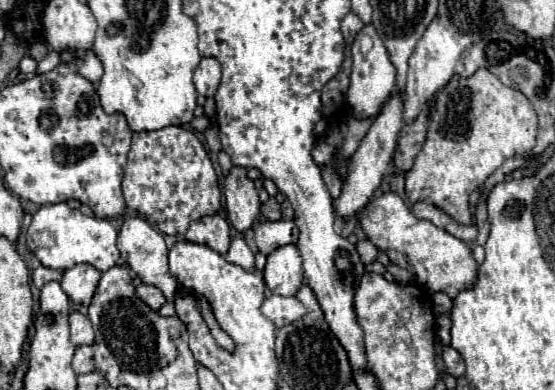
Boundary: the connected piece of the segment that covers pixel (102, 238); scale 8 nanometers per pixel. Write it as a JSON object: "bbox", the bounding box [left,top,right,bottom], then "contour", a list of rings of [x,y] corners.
{"bbox":[26,203,120,271],"contour":[[[66,203],[44,205],[34,213],[26,231],[26,245],[42,265],[58,271],[66,271],[78,263],[88,263],[98,271],[108,271],[120,261],[120,253],[116,249],[116,229],[110,225],[110,221],[86,217]]]}

